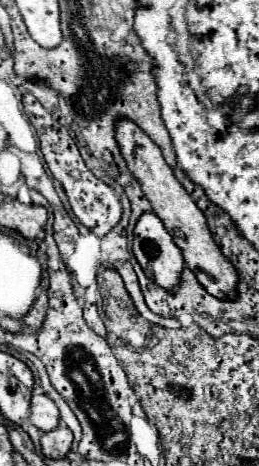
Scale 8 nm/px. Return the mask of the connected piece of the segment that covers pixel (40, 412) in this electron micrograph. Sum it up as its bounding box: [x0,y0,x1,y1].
[30,396,60,432]

